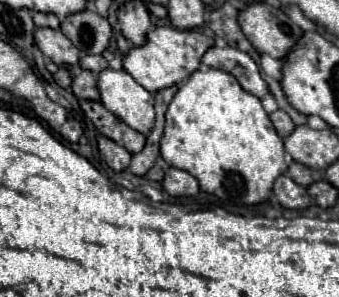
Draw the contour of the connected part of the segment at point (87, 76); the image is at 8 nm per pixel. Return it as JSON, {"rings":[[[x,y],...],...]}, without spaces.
{"rings":[[[79,70],[73,76],[73,84],[71,84],[73,92],[77,98],[83,100],[99,100],[99,90],[97,90],[97,78],[93,72],[89,70]]]}

